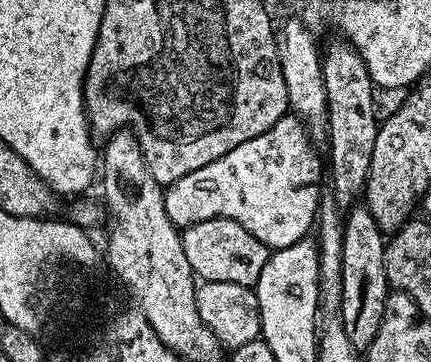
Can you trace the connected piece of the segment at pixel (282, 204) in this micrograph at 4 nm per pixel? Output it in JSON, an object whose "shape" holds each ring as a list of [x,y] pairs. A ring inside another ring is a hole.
{"shape":[[[286,115],[279,119],[279,123],[263,131],[263,135],[255,135],[255,139],[239,143],[239,147],[215,159],[215,163],[207,163],[207,167],[199,167],[199,171],[183,175],[183,179],[165,189],[165,210],[171,223],[184,227],[203,219],[226,217],[247,227],[247,231],[251,231],[251,235],[271,251],[290,247],[296,241],[308,238],[317,220],[317,207],[323,195],[323,190],[317,186],[321,177],[323,181],[323,161],[317,158],[309,136],[310,130],[296,116]]]}

